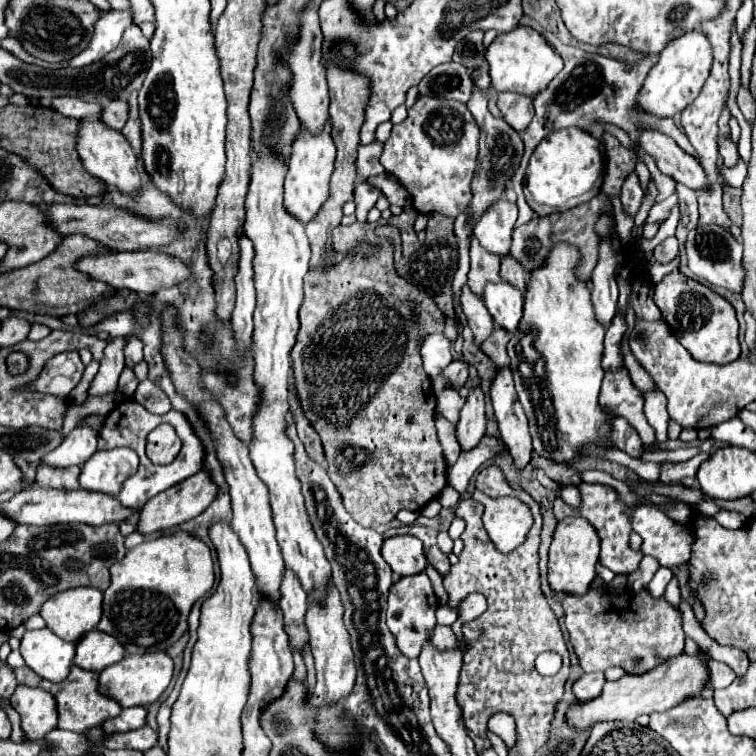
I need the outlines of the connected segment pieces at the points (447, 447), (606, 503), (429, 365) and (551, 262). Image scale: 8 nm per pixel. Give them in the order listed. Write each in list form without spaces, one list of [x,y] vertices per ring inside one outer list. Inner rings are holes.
[[[436,415],[436,429],[438,429],[438,439],[442,443],[442,449],[444,449],[446,463],[452,465],[460,455],[460,443],[456,441],[454,425],[450,425],[442,415]]]
[[[580,483],[580,495],[582,495],[582,507],[580,511],[574,511],[570,507],[566,507],[566,503],[562,503],[562,499],[556,499],[556,517],[564,519],[568,515],[582,515],[586,517],[598,531],[600,539],[602,539],[602,551],[600,551],[600,563],[604,567],[608,567],[614,573],[632,573],[636,571],[642,553],[640,551],[632,551],[628,545],[628,533],[630,533],[630,523],[628,523],[628,515],[630,509],[618,499],[616,491],[608,485],[588,485],[588,483]]]
[[[442,333],[428,335],[422,343],[422,361],[424,361],[424,371],[430,377],[440,375],[444,371],[444,367],[448,367],[452,361],[450,339]]]
[[[556,243],[554,253],[550,253],[550,259],[534,275],[528,277],[524,317],[518,325],[518,331],[512,335],[508,347],[508,355],[512,359],[510,371],[514,375],[518,401],[522,403],[530,423],[532,447],[542,457],[552,455],[554,463],[576,463],[582,459],[590,459],[590,455],[586,453],[588,445],[596,445],[600,449],[614,449],[614,443],[610,439],[614,415],[598,401],[600,383],[604,377],[604,369],[600,363],[602,363],[602,341],[606,331],[598,325],[594,317],[588,285],[578,281],[578,277],[574,275],[576,261],[578,261],[576,247],[570,247],[566,243]]]

